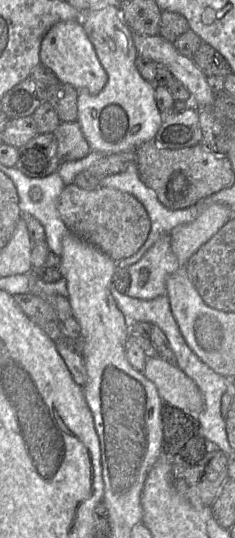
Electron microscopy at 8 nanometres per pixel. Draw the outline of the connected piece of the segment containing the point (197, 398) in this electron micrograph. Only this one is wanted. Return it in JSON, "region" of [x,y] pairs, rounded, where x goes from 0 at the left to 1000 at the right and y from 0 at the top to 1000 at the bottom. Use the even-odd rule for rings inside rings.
{"region":[[[634,664],[604,690],[655,712],[694,747],[753,755],[821,773],[868,760],[864,736],[830,714],[740,675],[677,664]]]}

